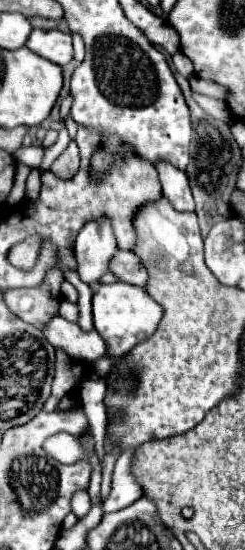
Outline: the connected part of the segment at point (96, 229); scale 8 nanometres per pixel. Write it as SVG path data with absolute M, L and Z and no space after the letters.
M98 217L88 221L76 237L76 263L78 275L84 283L96 285L100 277L108 271L108 261L116 253L116 237L108 217Z

